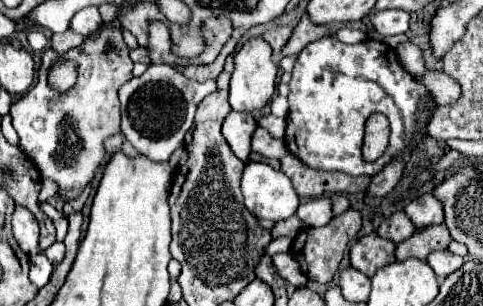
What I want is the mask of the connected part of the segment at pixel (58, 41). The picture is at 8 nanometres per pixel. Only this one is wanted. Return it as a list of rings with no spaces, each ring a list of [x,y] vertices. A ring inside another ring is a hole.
[[[70,28],[64,34],[54,34],[50,40],[50,46],[54,48],[56,54],[66,54],[70,48],[80,46],[84,42],[82,36],[78,36],[76,32],[70,32]]]

